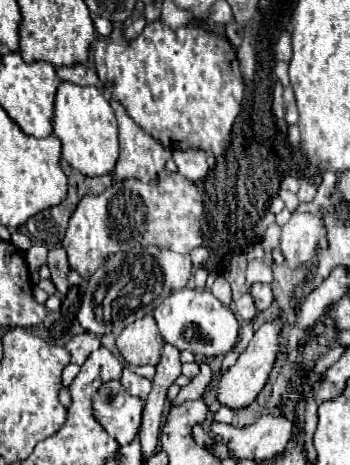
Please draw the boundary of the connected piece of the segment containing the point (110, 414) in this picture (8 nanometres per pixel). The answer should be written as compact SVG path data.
M118 380L106 382L94 394L94 414L96 420L118 440L120 446L130 444L142 424L142 408L144 402L140 398L130 396Z

